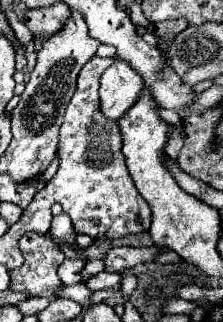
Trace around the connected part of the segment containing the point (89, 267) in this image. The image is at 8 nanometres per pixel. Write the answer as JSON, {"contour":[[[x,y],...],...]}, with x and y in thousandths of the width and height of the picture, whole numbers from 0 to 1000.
{"contour":[[[422,804],[395,814],[386,817],[372,842],[363,845],[368,851],[368,866],[359,873],[363,879],[381,876],[390,857],[426,854],[453,842],[466,842],[466,814],[457,807]]]}

